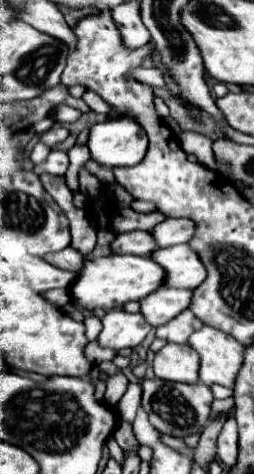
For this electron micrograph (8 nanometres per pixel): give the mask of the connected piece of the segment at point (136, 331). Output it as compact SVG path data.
M110 310L104 318L104 328L98 336L100 346L108 346L114 350L120 348L134 348L138 346L146 334L152 330L150 324L146 324L142 314L130 314L126 310Z

